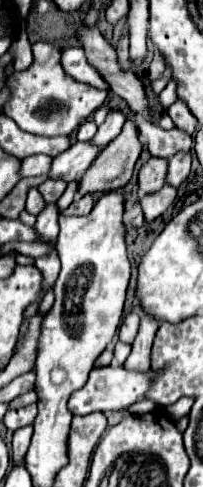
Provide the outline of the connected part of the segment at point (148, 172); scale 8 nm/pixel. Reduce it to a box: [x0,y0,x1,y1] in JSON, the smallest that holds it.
[138,157,168,193]

